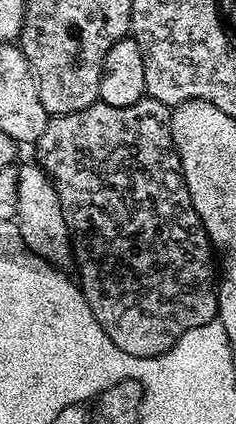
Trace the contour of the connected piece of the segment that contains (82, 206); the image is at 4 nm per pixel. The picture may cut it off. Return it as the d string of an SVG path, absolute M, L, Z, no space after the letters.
M147 97L125 107L98 101L78 113L51 116L34 151L52 178L62 205L62 217L72 237L74 267L80 270L78 286L98 317L98 325L118 349L134 353L134 357L161 355L182 333L217 318L218 267L180 171L172 140L172 111L167 105Z

